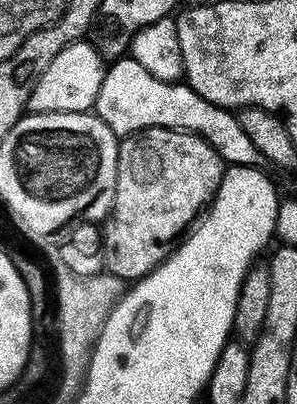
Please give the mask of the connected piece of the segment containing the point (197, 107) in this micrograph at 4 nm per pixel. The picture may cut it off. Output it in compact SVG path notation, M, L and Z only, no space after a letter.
M122 56L106 69L95 113L118 136L152 130L155 126L168 130L185 130L188 134L197 134L211 143L222 163L229 166L260 167L263 162L259 148L255 148L247 132L243 132L237 114L232 109L211 104L211 100L203 100L199 92L180 81L164 82L151 76L151 72L147 72L147 68L143 68L143 64L139 64L139 60L132 56Z

